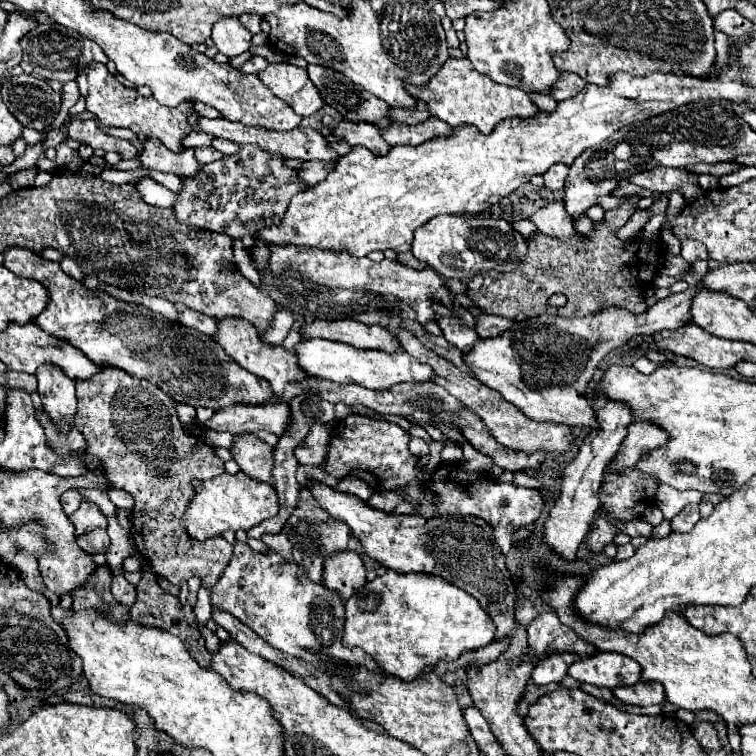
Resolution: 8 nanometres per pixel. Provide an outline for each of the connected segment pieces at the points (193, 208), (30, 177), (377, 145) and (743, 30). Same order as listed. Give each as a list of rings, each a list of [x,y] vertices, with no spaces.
[[[240,146],[242,152],[238,156],[224,156],[218,162],[202,166],[202,172],[192,178],[184,178],[184,190],[178,194],[178,202],[174,212],[178,220],[184,224],[198,224],[200,228],[222,232],[232,238],[250,238],[258,228],[278,224],[282,220],[282,212],[286,212],[286,204],[294,196],[294,192],[302,192],[302,184],[294,184],[294,170],[282,164],[280,156],[262,152],[254,146]]]
[[[34,167],[9,174],[8,180],[10,180],[12,188],[14,188],[14,190],[17,190],[19,188],[34,186],[36,175],[37,175],[37,168]]]
[[[340,122],[334,130],[334,136],[346,140],[350,146],[366,146],[370,152],[374,152],[376,156],[384,156],[386,152],[390,152],[390,146],[386,144],[386,140],[380,136],[378,128],[374,124],[354,124],[354,122]]]
[[[724,10],[714,16],[714,28],[724,32],[732,40],[738,40],[738,38],[748,38],[754,30],[754,24],[750,24],[750,20],[746,20],[736,10]]]

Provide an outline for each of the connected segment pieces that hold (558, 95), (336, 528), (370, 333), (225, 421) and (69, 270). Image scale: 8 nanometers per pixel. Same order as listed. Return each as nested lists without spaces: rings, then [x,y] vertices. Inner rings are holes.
[[[562,72],[562,80],[558,80],[556,84],[556,90],[552,94],[554,100],[562,102],[562,100],[568,100],[572,96],[576,96],[580,90],[584,90],[588,86],[588,80],[582,80],[578,74],[568,74],[568,72]]]
[[[302,490],[302,496],[298,500],[298,508],[294,508],[294,512],[290,514],[290,518],[286,520],[284,528],[278,534],[266,534],[262,536],[262,542],[278,552],[284,560],[290,560],[298,566],[304,568],[304,572],[308,574],[308,578],[316,584],[322,584],[322,574],[324,574],[324,560],[332,554],[344,552],[348,548],[348,540],[350,540],[350,528],[346,524],[342,524],[340,520],[334,520],[324,508],[320,508],[318,504],[314,504],[312,496],[308,490]]]
[[[314,320],[308,324],[302,334],[306,338],[326,338],[334,342],[344,342],[354,348],[368,348],[368,350],[384,350],[384,352],[396,352],[402,350],[400,340],[396,334],[388,332],[380,324],[360,324],[356,320]]]
[[[286,402],[262,404],[262,406],[234,406],[218,410],[206,426],[216,432],[230,432],[230,434],[246,434],[256,430],[268,430],[276,436],[284,436],[290,428],[292,414]]]
[[[62,256],[62,260],[60,260],[60,268],[68,274],[68,276],[72,276],[72,278],[76,278],[78,282],[82,282],[82,272],[78,272],[78,266],[68,258],[68,256]]]

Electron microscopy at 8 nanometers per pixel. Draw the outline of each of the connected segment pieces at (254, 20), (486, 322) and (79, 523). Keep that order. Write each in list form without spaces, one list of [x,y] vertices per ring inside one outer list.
[[[242,14],[242,16],[240,16],[240,24],[242,24],[250,34],[258,34],[258,32],[260,32],[260,22],[262,22],[262,18],[260,18],[260,16],[254,16],[254,14]]]
[[[482,314],[476,318],[476,328],[478,334],[482,334],[482,338],[496,338],[500,336],[500,332],[506,332],[514,322],[508,318],[500,318],[500,316],[490,316],[490,314]]]
[[[84,500],[80,504],[80,508],[70,516],[70,520],[76,526],[76,536],[82,536],[82,534],[88,534],[96,528],[106,528],[108,526],[108,520],[100,512],[100,508],[90,500]]]

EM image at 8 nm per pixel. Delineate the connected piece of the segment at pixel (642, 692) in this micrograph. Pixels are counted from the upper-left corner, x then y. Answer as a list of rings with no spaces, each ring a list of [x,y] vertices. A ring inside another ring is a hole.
[[[638,682],[634,686],[622,686],[612,690],[616,698],[624,704],[636,704],[636,706],[650,706],[650,704],[664,704],[664,688],[658,682]]]

